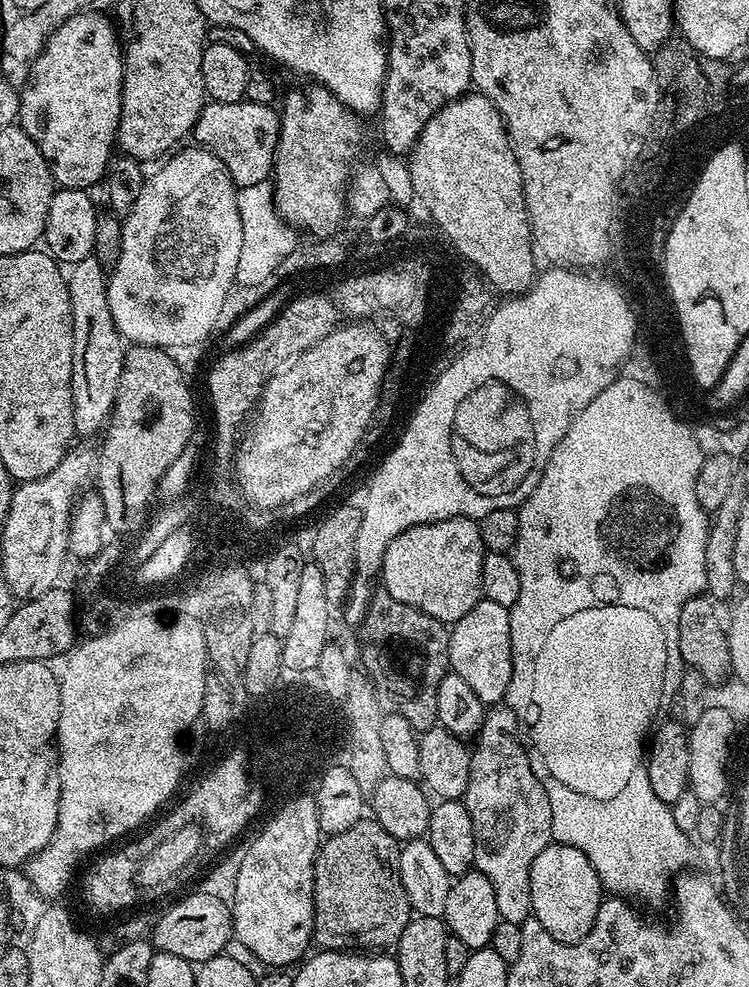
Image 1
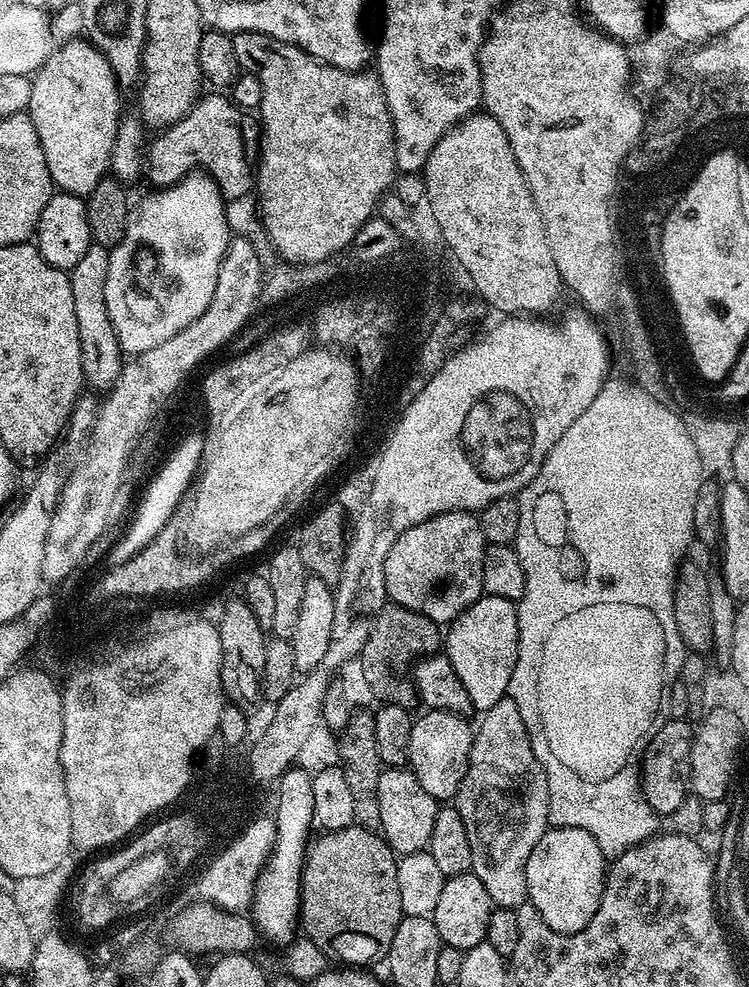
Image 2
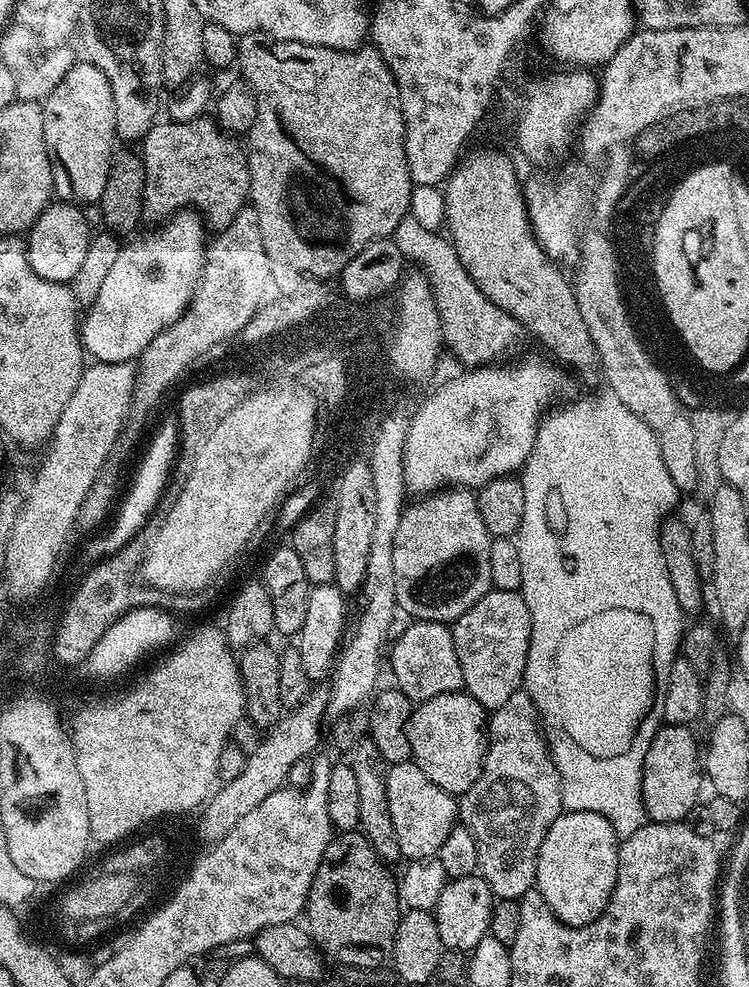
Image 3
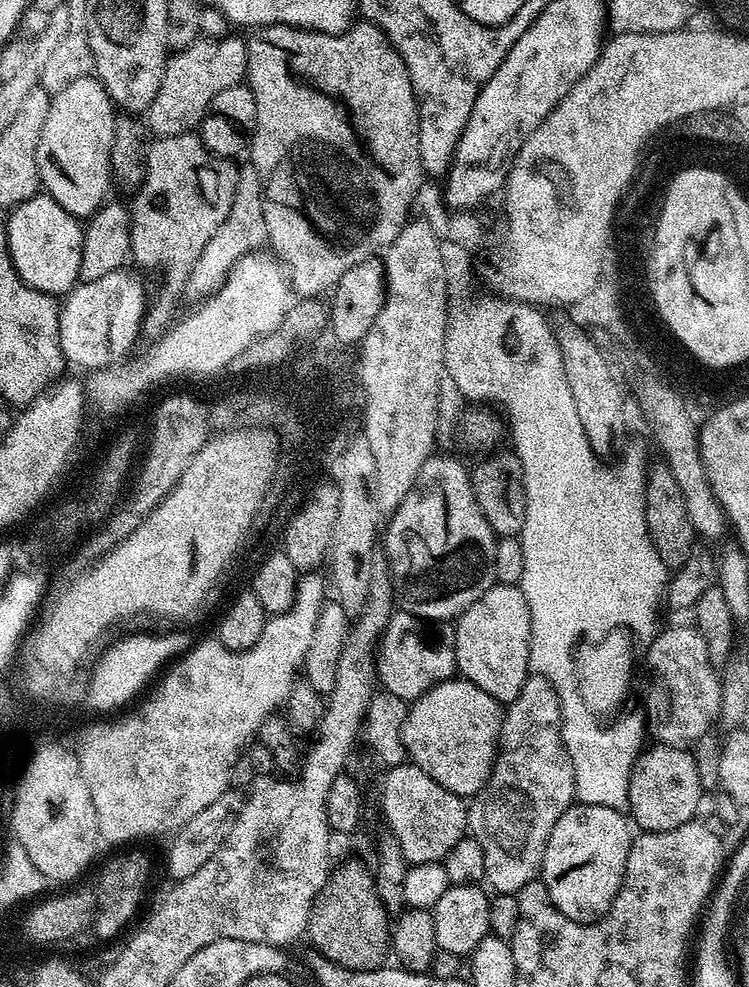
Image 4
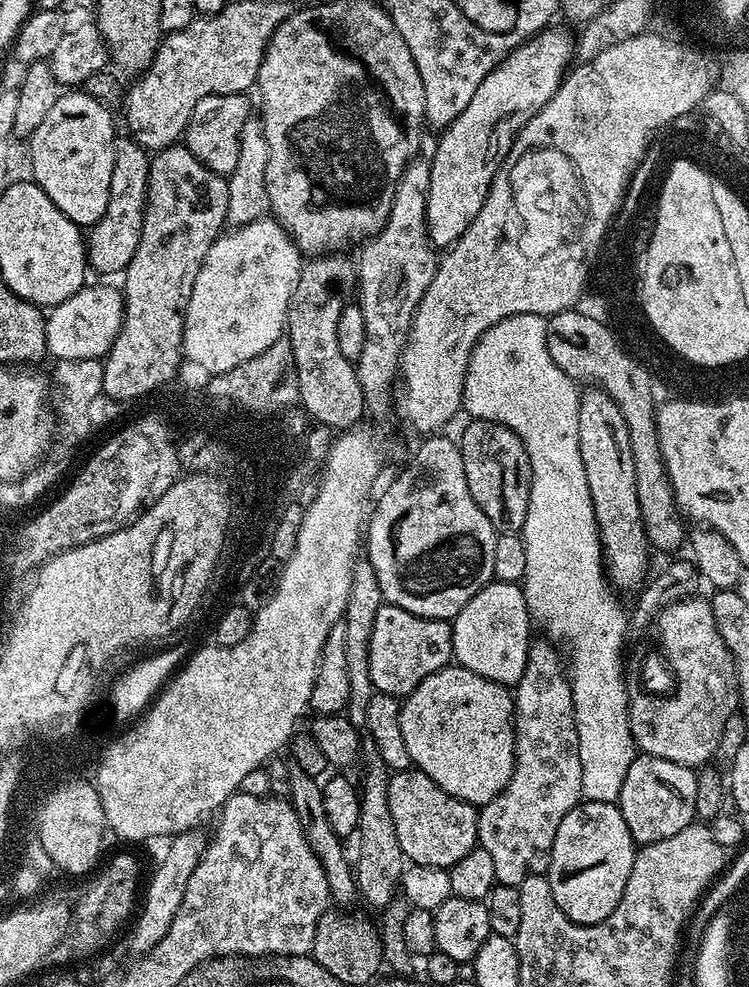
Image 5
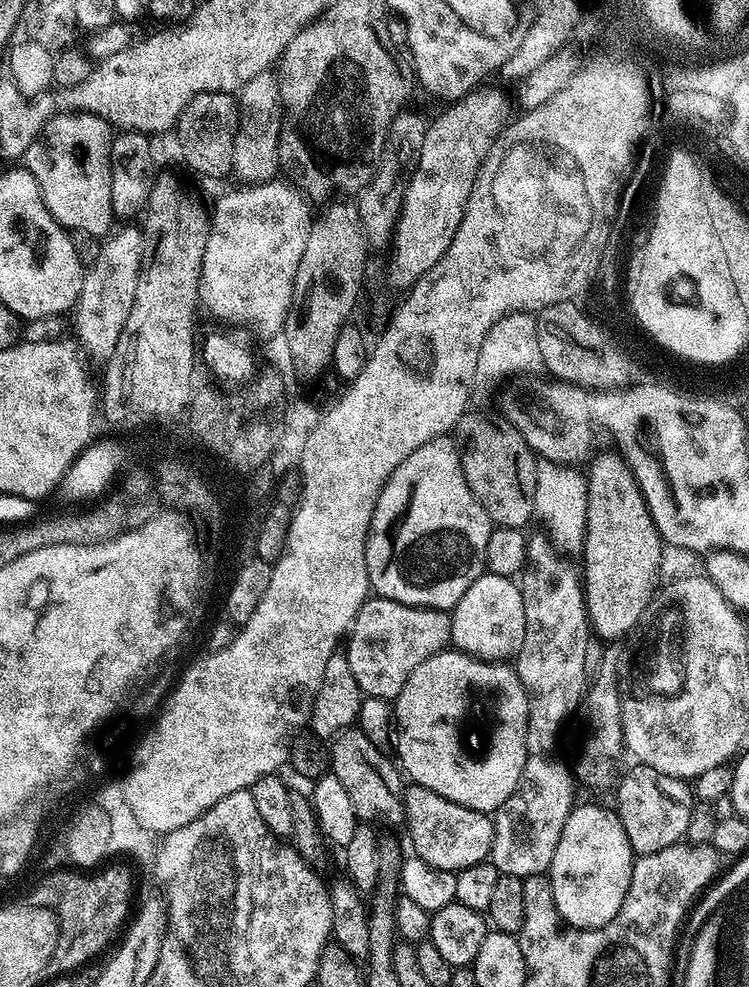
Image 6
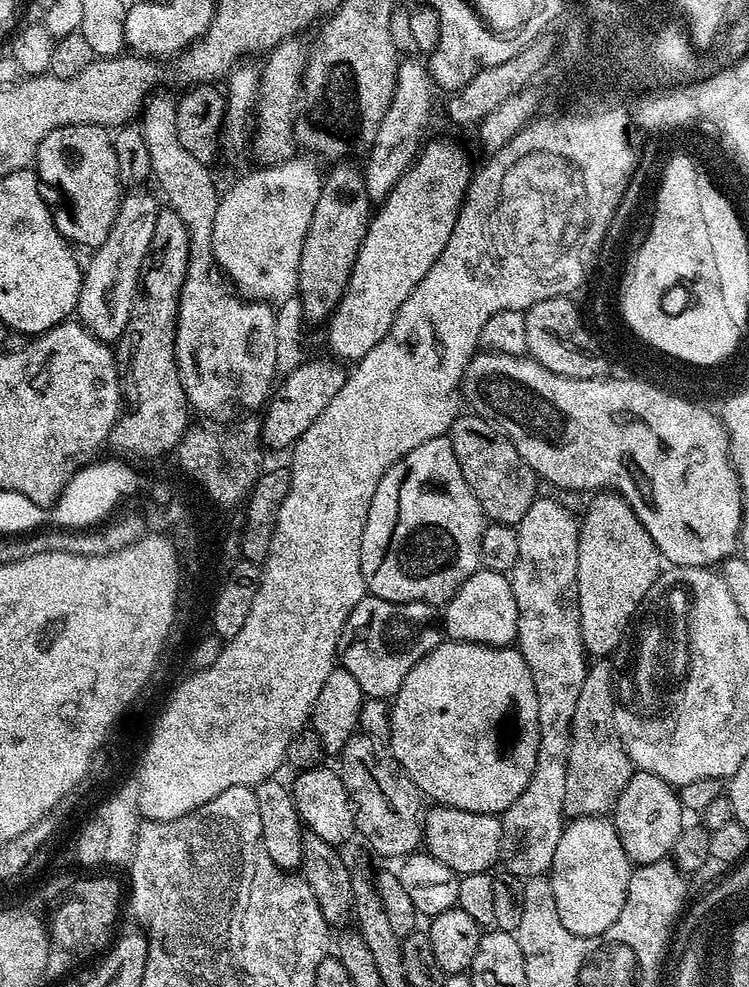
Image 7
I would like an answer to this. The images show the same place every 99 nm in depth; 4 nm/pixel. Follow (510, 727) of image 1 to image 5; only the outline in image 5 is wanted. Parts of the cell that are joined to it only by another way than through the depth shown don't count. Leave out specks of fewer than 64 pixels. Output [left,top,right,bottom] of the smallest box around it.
[478,640,584,886]

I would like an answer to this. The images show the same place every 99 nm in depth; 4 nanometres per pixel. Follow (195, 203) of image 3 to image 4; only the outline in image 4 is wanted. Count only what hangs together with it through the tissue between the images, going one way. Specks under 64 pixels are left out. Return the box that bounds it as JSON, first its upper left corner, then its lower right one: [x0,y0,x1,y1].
[130,131,240,338]

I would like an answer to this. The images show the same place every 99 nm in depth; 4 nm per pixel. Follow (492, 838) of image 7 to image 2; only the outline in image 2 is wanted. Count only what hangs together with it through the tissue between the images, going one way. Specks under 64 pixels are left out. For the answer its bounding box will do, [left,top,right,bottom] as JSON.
[378,767,438,857]

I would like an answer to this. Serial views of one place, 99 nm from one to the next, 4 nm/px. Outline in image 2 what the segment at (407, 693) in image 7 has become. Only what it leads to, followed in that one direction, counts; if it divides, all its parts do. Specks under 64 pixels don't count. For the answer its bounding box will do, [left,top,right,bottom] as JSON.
[407,708,474,802]

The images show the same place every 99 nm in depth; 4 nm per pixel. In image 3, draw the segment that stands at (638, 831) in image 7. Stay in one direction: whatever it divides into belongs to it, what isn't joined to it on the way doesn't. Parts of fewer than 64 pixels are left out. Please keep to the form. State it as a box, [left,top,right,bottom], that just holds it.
[642,723,702,824]

